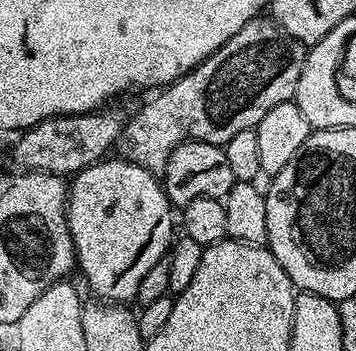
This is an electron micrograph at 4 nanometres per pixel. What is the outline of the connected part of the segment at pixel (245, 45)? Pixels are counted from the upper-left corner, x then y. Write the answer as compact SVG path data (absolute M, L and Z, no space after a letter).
M257 17L251 19L249 23L242 25L242 29L238 29L238 33L234 33L234 37L230 37L230 41L223 43L210 58L197 65L192 71L187 71L182 78L175 79L173 83L167 84L163 89L157 90L155 94L153 94L156 96L154 96L149 103L142 104L133 115L129 114L127 116L124 128L120 131L120 138L118 140L119 154L142 169L153 173L162 173L168 167L170 157L174 153L174 149L178 149L178 145L189 141L207 140L209 138L208 131L224 131L223 133L226 133L227 137L234 137L237 133L255 131L257 125L262 121L262 117L266 117L266 113L270 113L270 109L274 109L274 105L278 105L279 103L291 103L295 100L296 90L298 89L298 77L302 77L302 65L304 64L305 54L305 44L287 35L271 18Z

